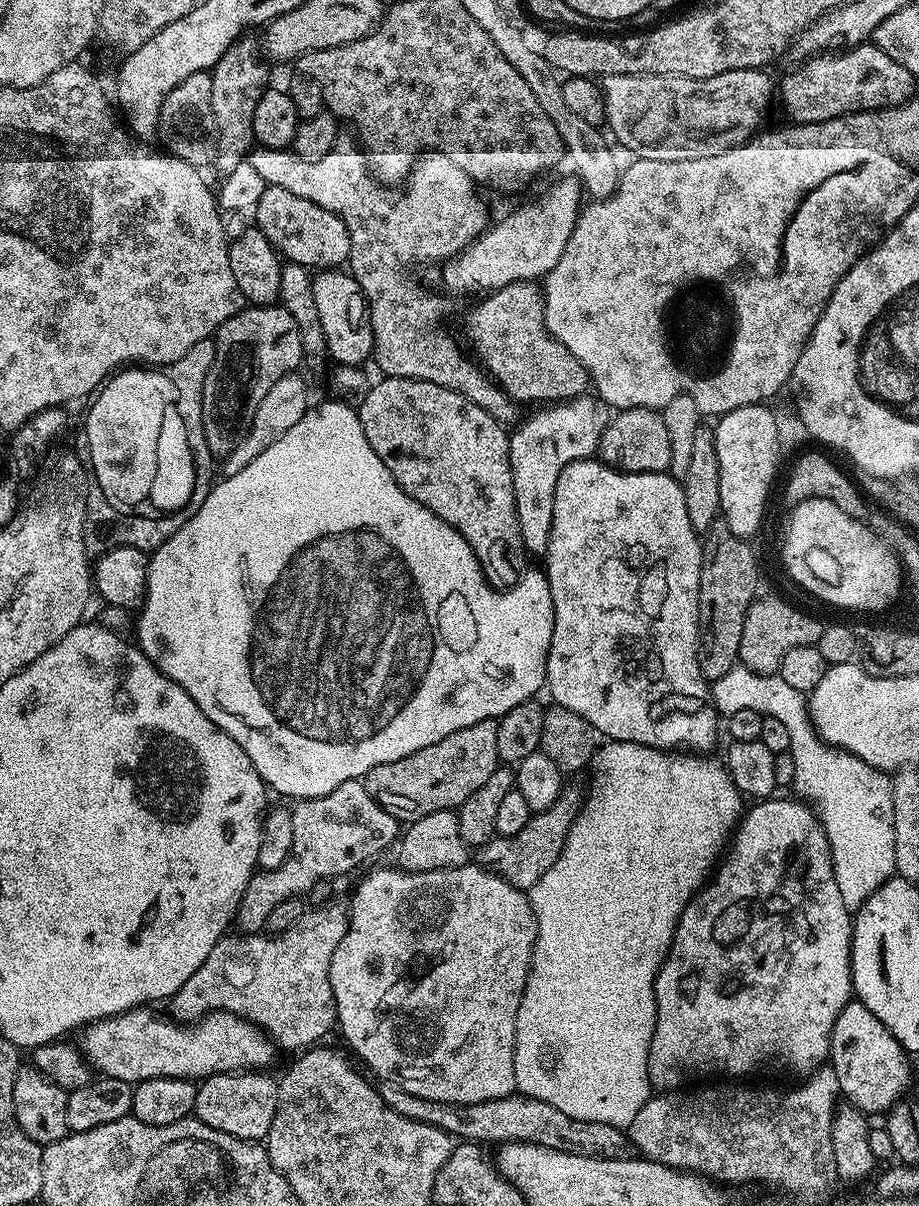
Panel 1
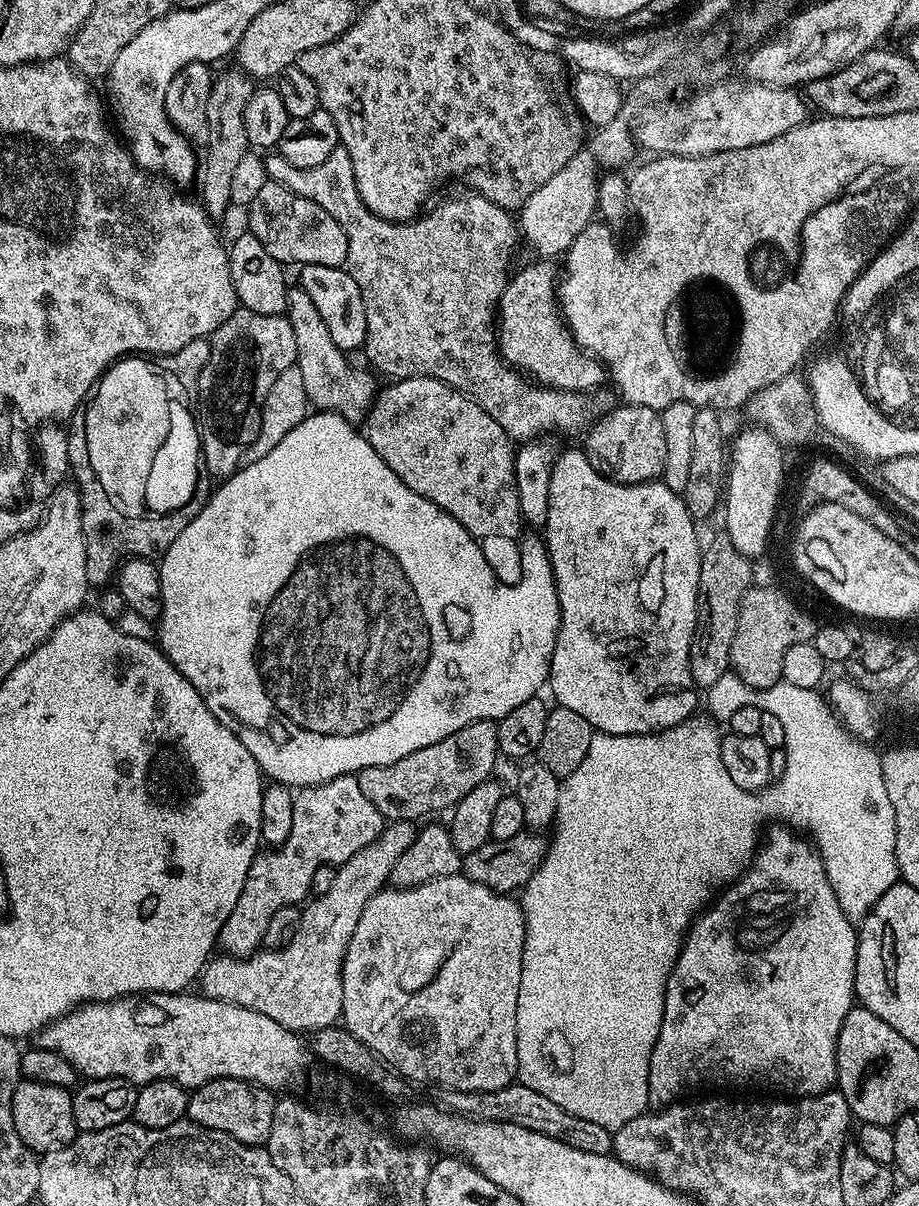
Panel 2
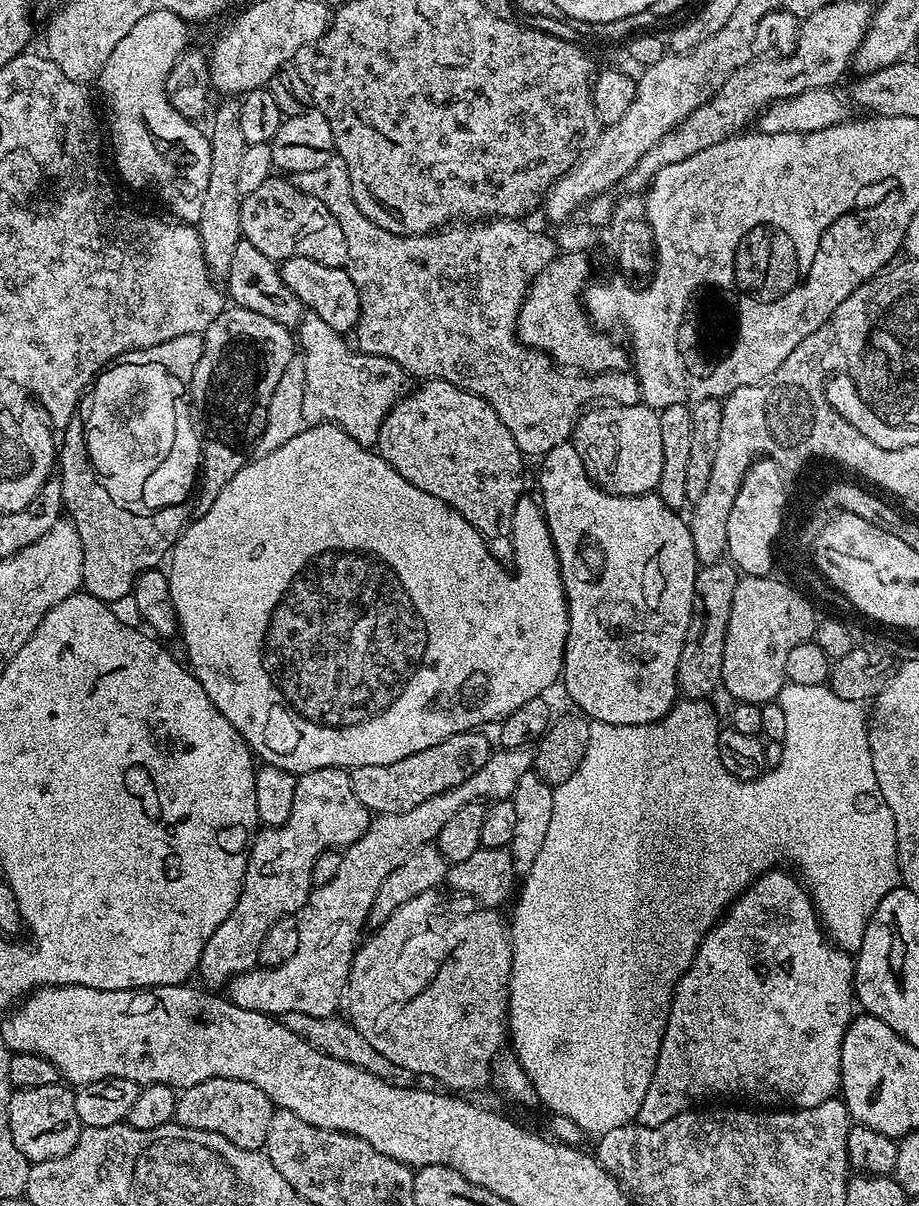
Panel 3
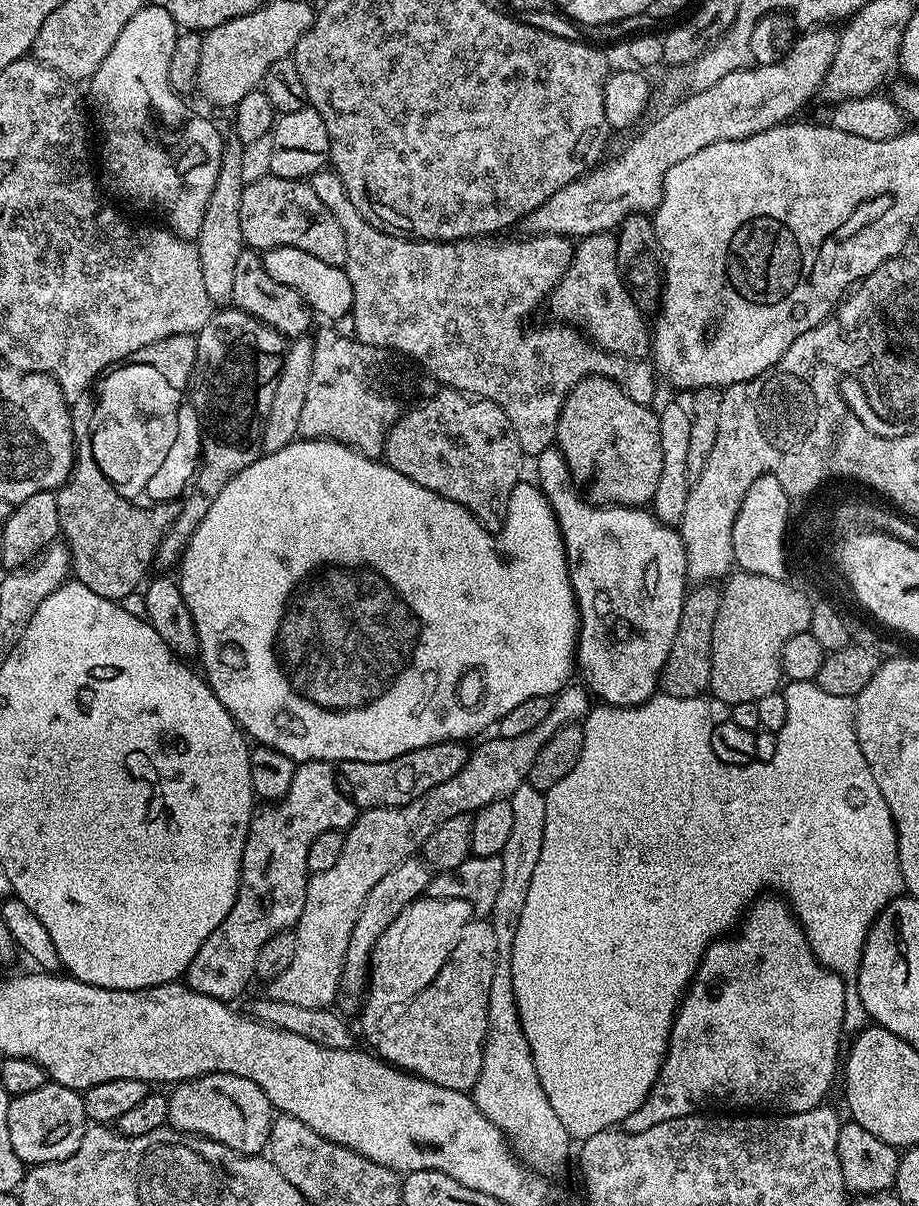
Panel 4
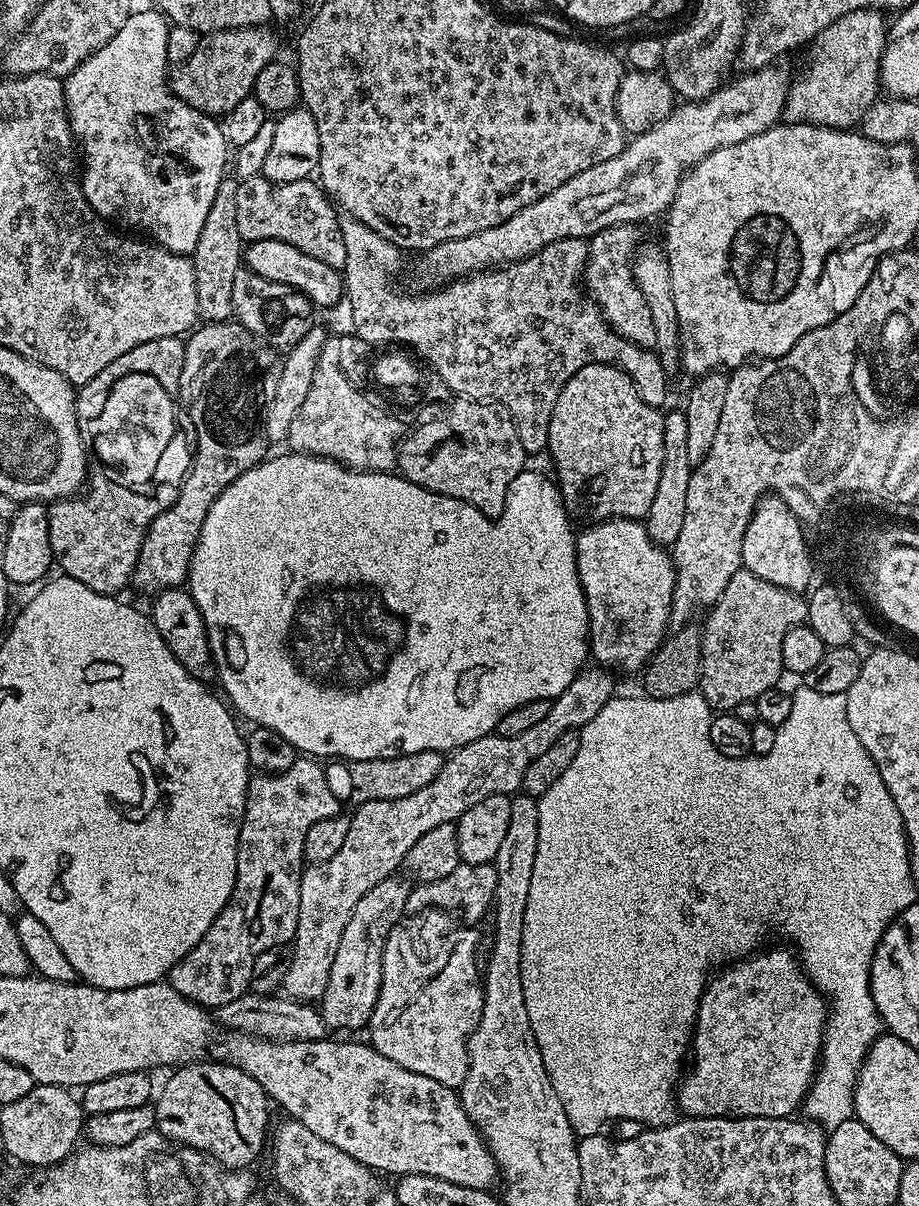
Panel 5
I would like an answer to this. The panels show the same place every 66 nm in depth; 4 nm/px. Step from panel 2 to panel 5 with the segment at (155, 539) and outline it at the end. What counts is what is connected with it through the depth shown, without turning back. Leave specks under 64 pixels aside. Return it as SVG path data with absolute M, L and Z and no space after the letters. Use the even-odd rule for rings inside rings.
M96 466L89 471L83 491L49 503L50 550L55 567L60 568L63 575L82 582L82 586L90 586L90 590L103 596L116 596L127 584L131 585L133 569L112 568L112 564L135 566L144 535L162 511L162 504L154 497L143 496L140 492L143 491L113 478L103 467Z

